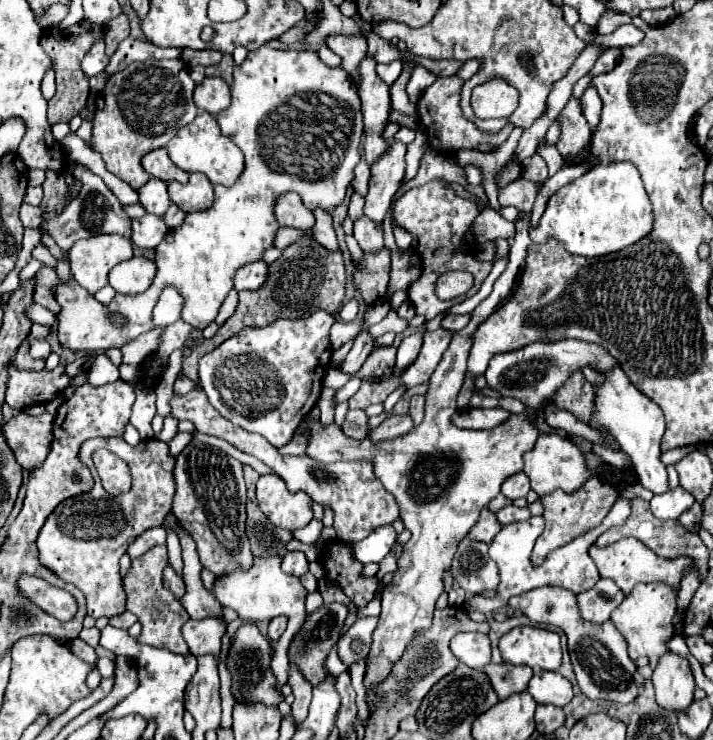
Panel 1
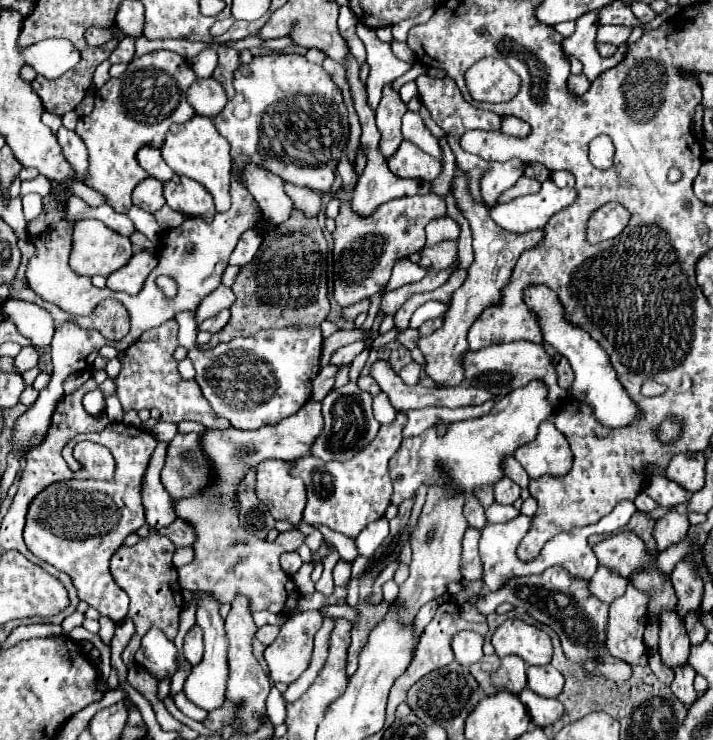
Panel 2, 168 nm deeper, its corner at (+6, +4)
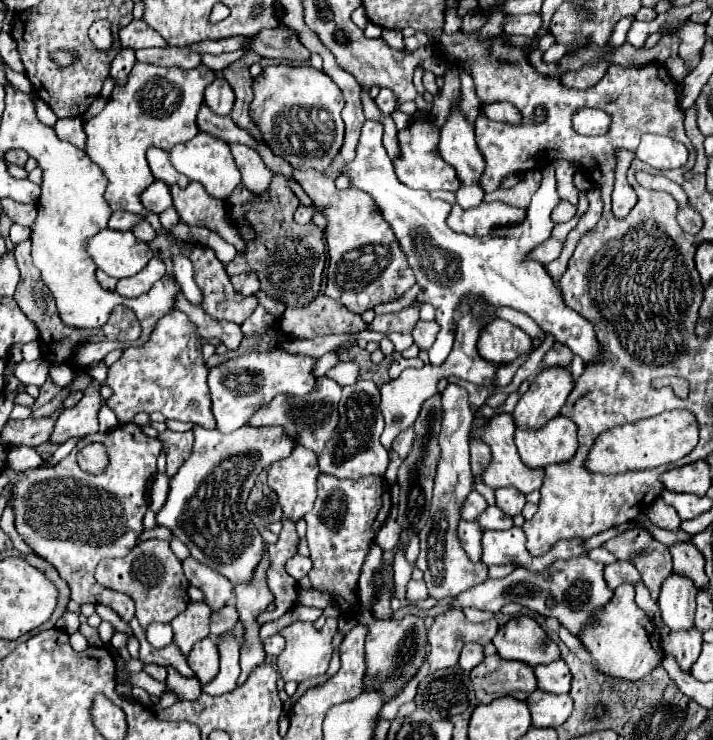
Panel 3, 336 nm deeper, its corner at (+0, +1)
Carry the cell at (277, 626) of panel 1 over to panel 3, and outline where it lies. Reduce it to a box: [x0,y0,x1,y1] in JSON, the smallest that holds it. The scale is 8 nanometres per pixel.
[263,634,285,656]

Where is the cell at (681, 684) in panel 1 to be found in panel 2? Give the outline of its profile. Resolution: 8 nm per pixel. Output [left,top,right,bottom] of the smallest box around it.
[659,611,689,669]

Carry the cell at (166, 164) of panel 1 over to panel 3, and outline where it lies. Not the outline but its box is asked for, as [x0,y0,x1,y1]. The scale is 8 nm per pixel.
[147,148,179,186]

